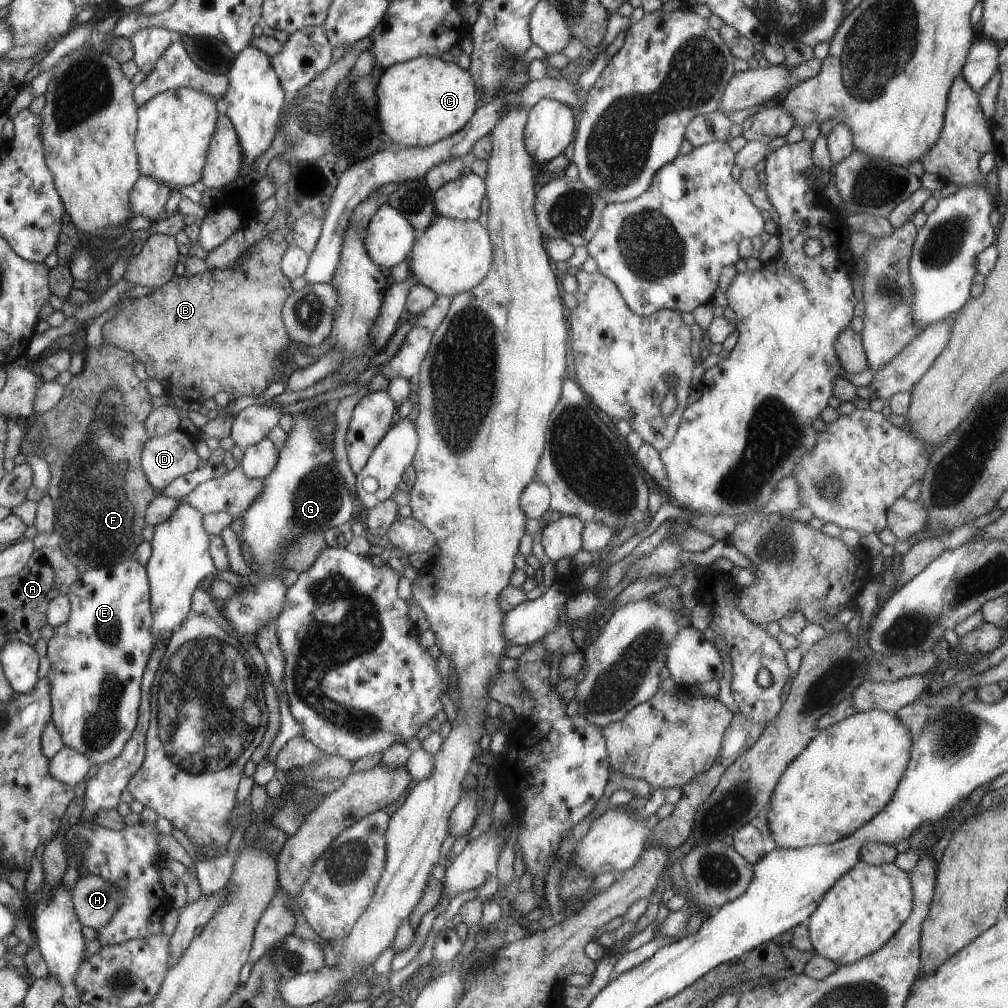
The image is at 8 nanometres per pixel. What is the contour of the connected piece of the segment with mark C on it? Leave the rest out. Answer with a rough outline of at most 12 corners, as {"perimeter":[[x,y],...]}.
{"perimeter":[[428,55],[377,81],[382,132],[410,148],[456,134],[475,77]]}

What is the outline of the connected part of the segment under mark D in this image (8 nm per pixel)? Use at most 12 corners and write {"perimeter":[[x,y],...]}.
{"perimeter":[[179,428],[147,440],[143,467],[162,491],[201,458]]}

